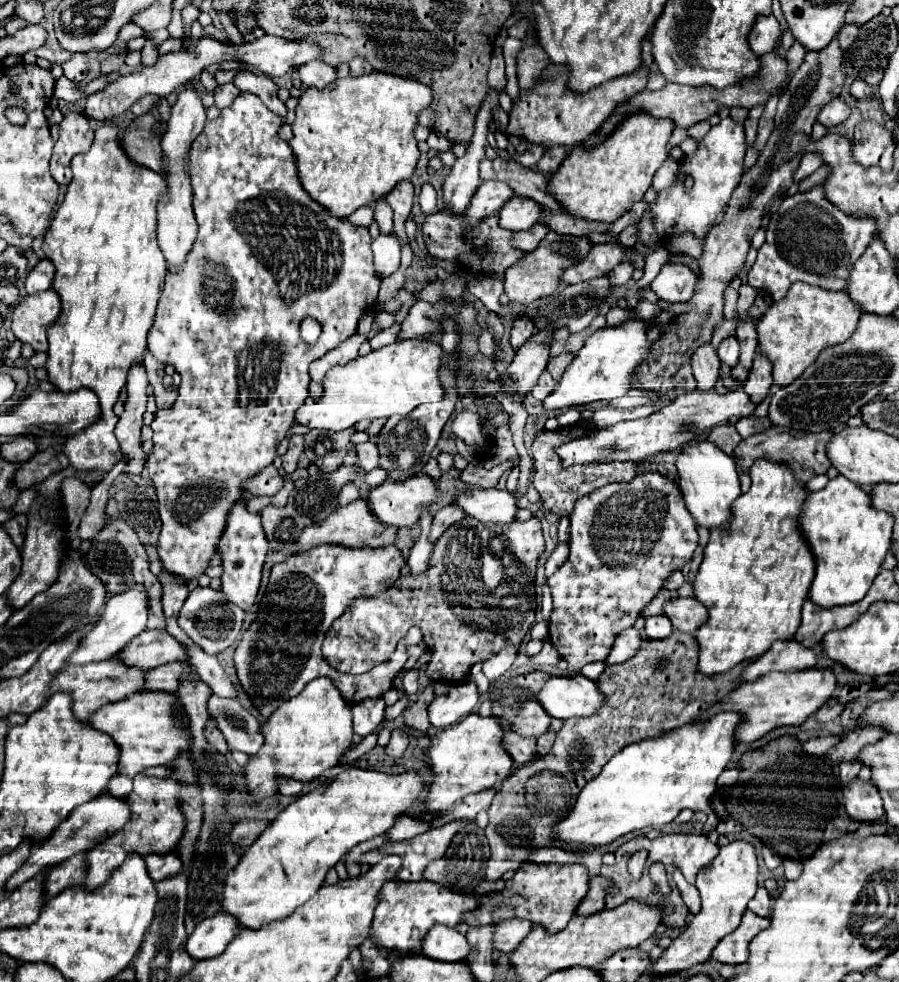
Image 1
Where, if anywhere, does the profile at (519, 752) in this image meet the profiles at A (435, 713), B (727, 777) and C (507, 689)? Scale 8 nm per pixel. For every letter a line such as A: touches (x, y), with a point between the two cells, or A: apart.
A: apart
B: apart
C: touches (519, 734)

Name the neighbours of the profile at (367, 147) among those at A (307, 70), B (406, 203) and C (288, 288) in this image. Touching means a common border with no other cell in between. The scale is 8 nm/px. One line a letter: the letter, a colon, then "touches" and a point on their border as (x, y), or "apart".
A: touches (320, 88)
B: touches (396, 184)
C: touches (306, 191)

